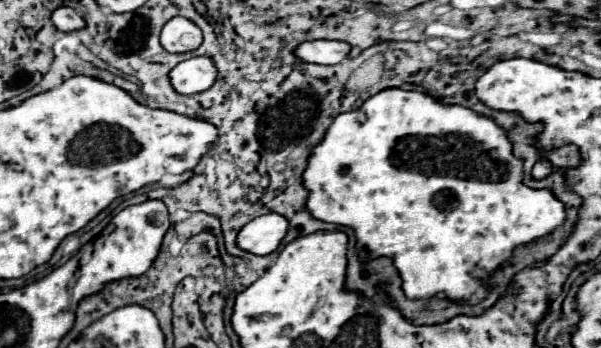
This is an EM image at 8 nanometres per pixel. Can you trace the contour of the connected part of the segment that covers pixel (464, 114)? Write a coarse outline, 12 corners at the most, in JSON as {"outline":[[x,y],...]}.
{"outline":[[388,88],[334,118],[314,218],[408,298],[478,304],[566,218],[506,130]]}

